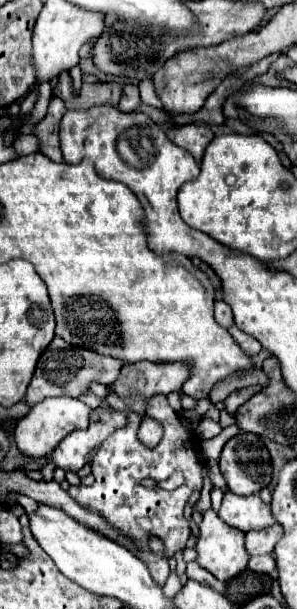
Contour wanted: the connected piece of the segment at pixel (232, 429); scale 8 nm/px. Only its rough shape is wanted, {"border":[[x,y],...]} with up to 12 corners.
{"border":[[237,424],[223,429],[219,436],[204,440],[202,452],[218,459],[225,443],[239,434]]}

